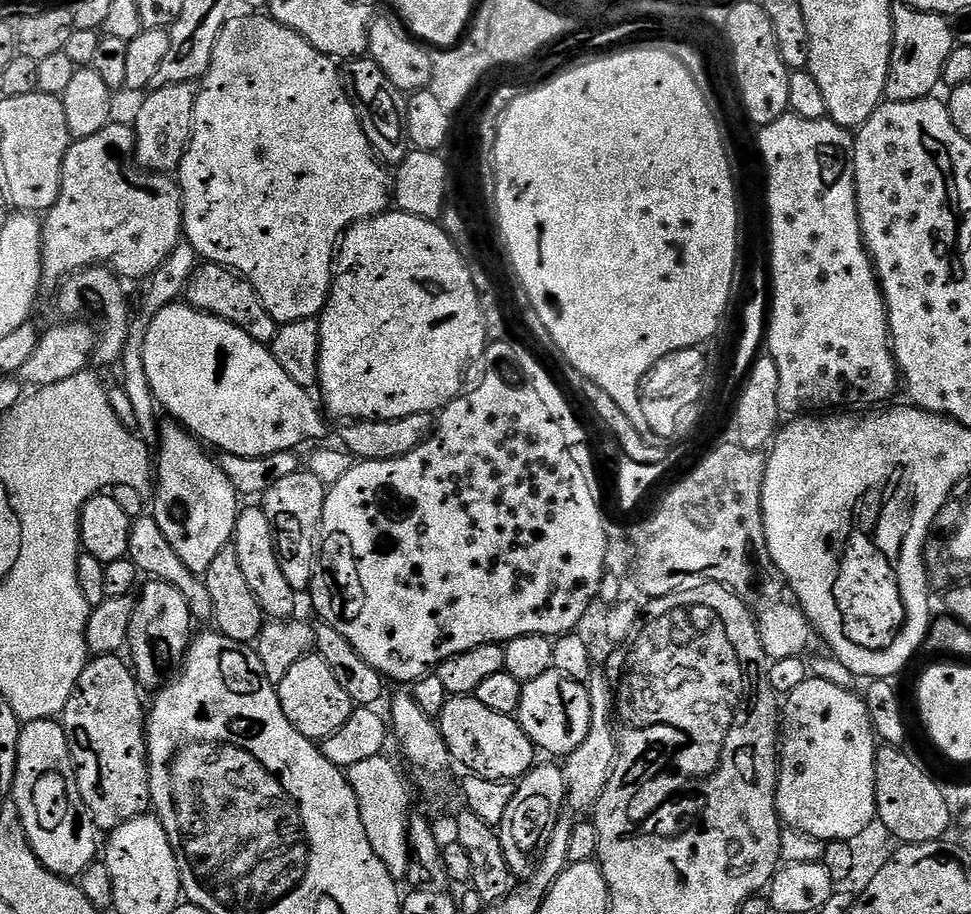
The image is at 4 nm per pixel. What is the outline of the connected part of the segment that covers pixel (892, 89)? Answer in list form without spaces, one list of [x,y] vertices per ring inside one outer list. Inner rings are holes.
[[[903,3],[892,6],[892,57],[884,95],[889,101],[910,102],[931,97],[941,83],[946,58],[954,47],[952,24],[933,12],[919,12]],[[901,4],[901,5],[900,5]]]

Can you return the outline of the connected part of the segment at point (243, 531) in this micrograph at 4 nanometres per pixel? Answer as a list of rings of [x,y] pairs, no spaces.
[[[263,507],[239,509],[234,547],[242,574],[265,617],[272,622],[287,622],[293,619],[297,615],[298,593],[292,589],[290,582],[286,582],[286,574],[282,574],[280,556],[276,552],[276,532],[272,529],[270,518],[264,513]]]

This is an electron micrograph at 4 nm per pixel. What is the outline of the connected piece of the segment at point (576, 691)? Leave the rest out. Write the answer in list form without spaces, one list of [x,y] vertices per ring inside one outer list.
[[[555,670],[542,674],[542,678],[534,678],[529,684],[523,685],[518,719],[522,730],[541,753],[549,752],[552,758],[566,758],[578,750],[578,746],[582,746],[590,730],[587,687],[581,681],[571,680]]]

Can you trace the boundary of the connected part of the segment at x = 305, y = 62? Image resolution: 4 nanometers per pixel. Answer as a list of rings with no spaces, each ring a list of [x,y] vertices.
[[[246,15],[250,16],[244,16],[241,20],[229,19],[224,29],[220,31],[220,37],[214,46],[214,54],[210,58],[208,73],[203,76],[196,94],[192,137],[178,169],[180,194],[184,197],[183,239],[201,256],[201,261],[222,266],[247,280],[248,285],[260,295],[262,306],[266,306],[270,318],[274,318],[277,325],[293,324],[299,320],[316,320],[323,312],[329,294],[332,293],[334,261],[344,233],[359,220],[369,220],[372,216],[379,216],[380,213],[389,211],[390,176],[389,173],[388,176],[384,173],[385,165],[373,152],[358,122],[354,106],[344,89],[342,72],[337,61],[321,54],[297,32],[273,20],[271,15]]]

